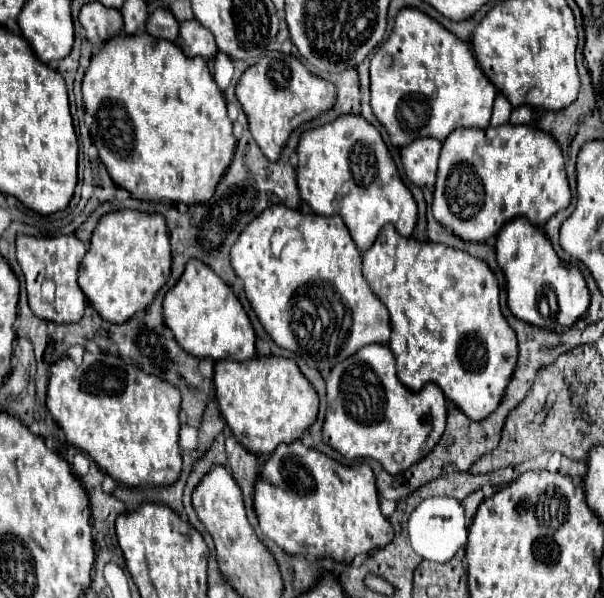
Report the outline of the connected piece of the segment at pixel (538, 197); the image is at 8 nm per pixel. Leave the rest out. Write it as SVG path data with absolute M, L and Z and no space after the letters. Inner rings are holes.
M512 123L486 127L486 129L458 127L442 143L438 177L434 185L432 213L438 223L452 229L454 235L458 235L464 241L486 241L492 235L496 235L498 229L508 219L520 215L526 217L532 225L544 225L554 213L568 207L570 199L572 193L564 169L562 151L558 143L554 143L554 139L546 135L546 131L538 131L536 127L528 127L528 125L512 125Z

